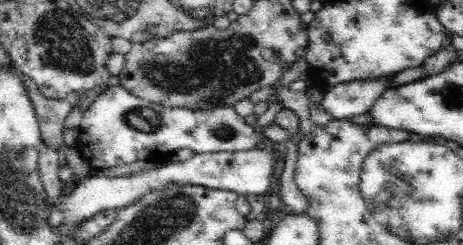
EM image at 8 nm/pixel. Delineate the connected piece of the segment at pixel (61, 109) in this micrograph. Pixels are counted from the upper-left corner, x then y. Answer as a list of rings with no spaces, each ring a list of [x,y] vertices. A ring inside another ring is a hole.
[[[23,74],[22,79],[40,125],[41,143],[50,146],[56,152],[61,152],[66,147],[63,121],[72,110],[72,105],[66,99],[47,99],[29,76]]]

